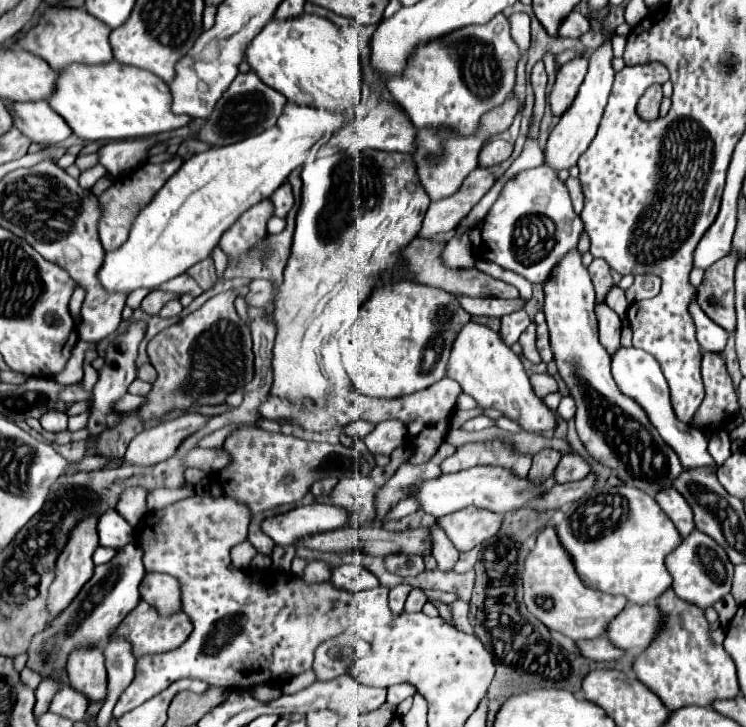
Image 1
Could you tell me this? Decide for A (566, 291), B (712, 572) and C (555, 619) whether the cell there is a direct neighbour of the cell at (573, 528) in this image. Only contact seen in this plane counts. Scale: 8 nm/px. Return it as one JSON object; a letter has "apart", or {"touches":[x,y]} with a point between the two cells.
{"A":{"touches":[639,489]},"B":{"touches":[666,566]},"C":{"touches":[576,571]}}

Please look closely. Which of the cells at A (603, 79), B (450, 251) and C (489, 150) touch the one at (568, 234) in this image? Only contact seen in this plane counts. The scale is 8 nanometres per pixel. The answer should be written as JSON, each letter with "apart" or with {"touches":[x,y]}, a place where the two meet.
{"A":{"touches":[551,167]},"B":{"touches":[470,244]},"C":"apart"}

